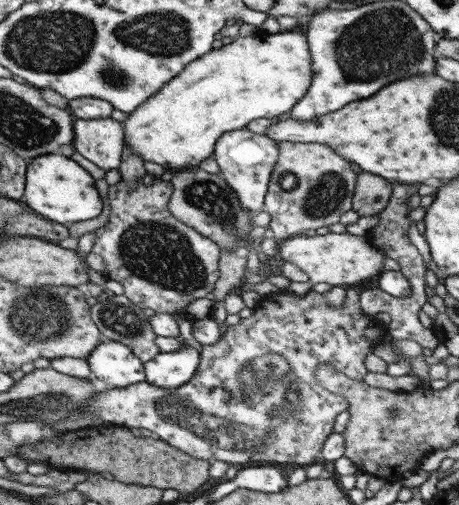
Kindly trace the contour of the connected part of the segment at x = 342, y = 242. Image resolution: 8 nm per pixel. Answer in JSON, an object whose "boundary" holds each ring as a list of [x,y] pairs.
{"boundary":[[[346,232],[292,236],[277,242],[276,248],[278,257],[292,266],[299,267],[300,271],[307,275],[310,283],[328,283],[328,285],[345,288],[378,276],[382,272],[382,263],[387,258],[384,252],[370,243],[366,237],[350,235]]]}

